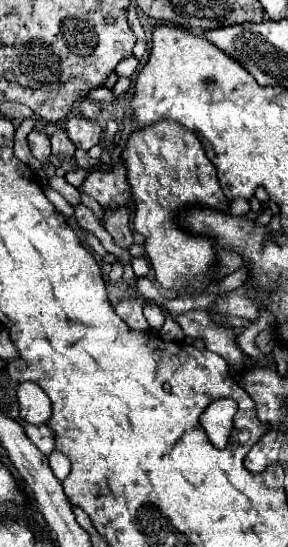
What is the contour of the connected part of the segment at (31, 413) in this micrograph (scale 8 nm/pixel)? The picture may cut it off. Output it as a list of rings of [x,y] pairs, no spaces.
[[[24,382],[18,386],[18,404],[20,416],[30,424],[44,424],[52,414],[50,400],[42,392],[42,388],[32,382]]]

